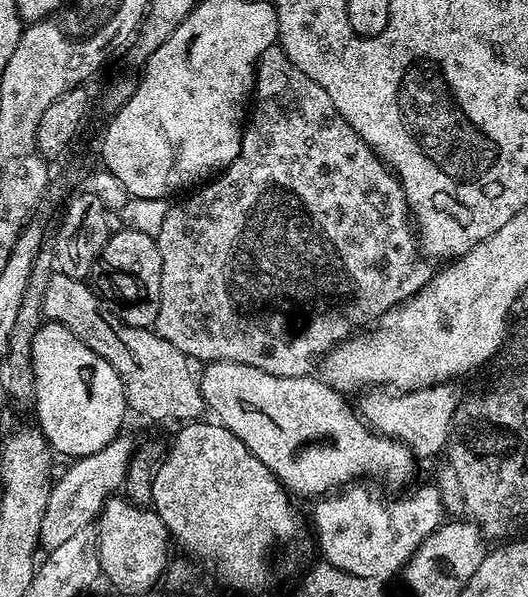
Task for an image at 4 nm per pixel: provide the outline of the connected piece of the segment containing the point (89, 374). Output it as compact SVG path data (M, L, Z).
M50 320L44 321L32 340L32 368L35 377L35 412L37 425L47 438L47 444L56 455L68 454L68 459L87 458L93 452L101 452L105 444L120 437L123 417L128 417L127 397L117 372L93 348L81 344L69 328Z

